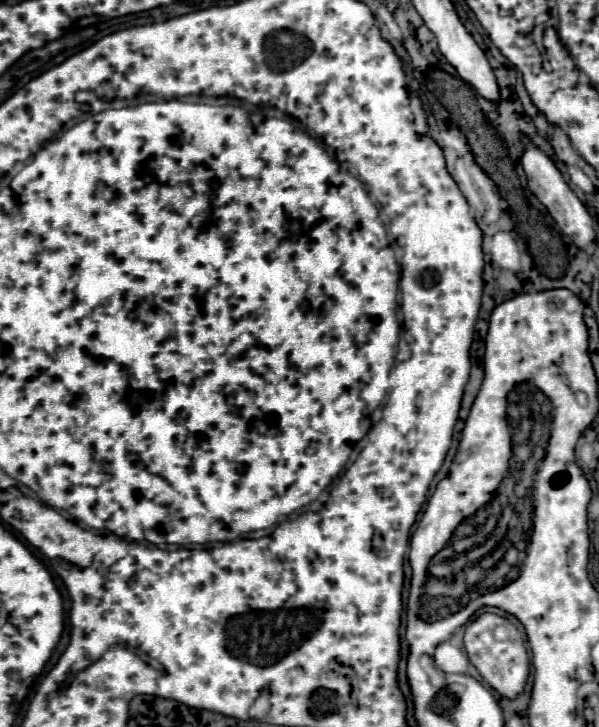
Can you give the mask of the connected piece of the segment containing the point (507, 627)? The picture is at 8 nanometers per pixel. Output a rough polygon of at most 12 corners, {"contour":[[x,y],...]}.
{"contour":[[480,614],[464,648],[482,678],[516,698],[530,674],[522,634]]}

